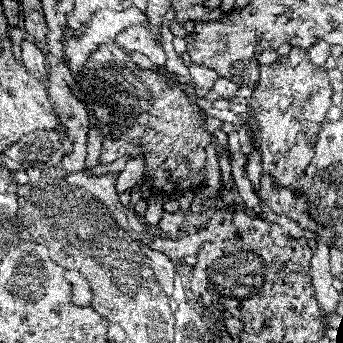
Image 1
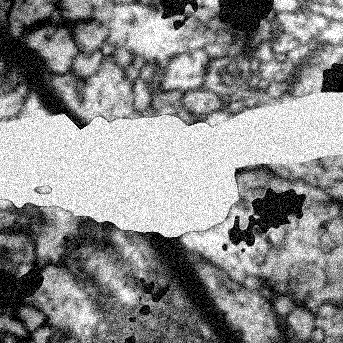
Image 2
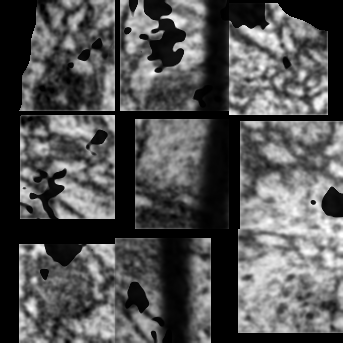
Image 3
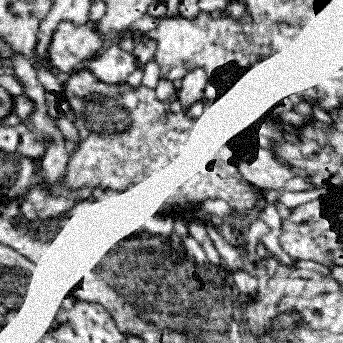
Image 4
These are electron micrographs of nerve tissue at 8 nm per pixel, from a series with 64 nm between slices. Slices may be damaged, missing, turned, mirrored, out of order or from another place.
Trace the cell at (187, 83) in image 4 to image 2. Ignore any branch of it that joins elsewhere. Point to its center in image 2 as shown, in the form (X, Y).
(185, 69)

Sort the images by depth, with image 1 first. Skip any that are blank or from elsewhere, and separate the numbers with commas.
1, 4, 3, 2

